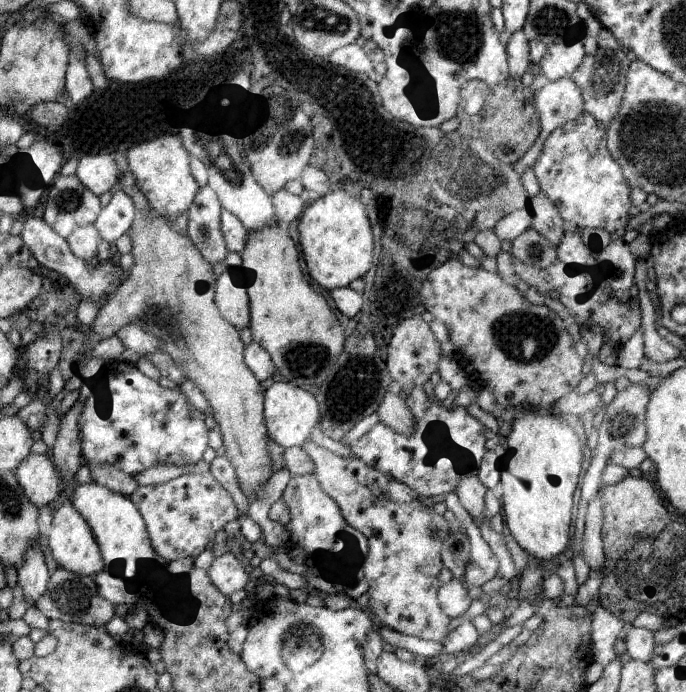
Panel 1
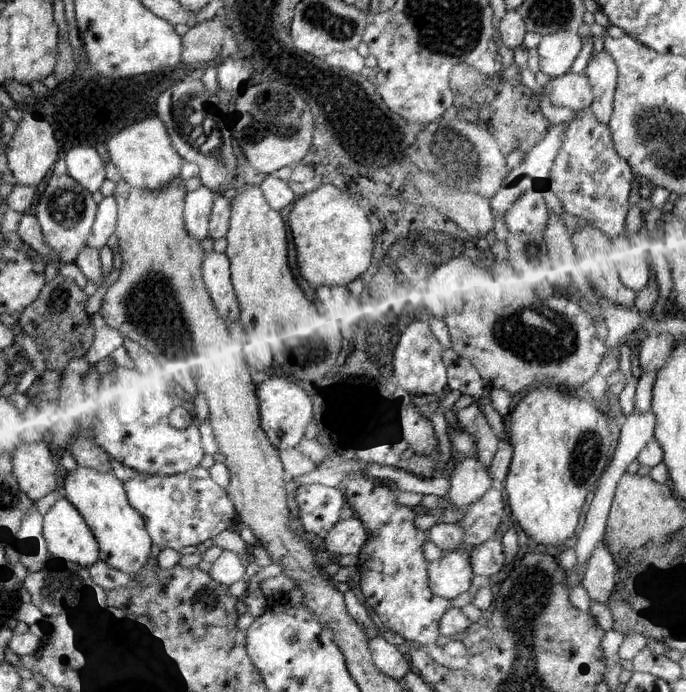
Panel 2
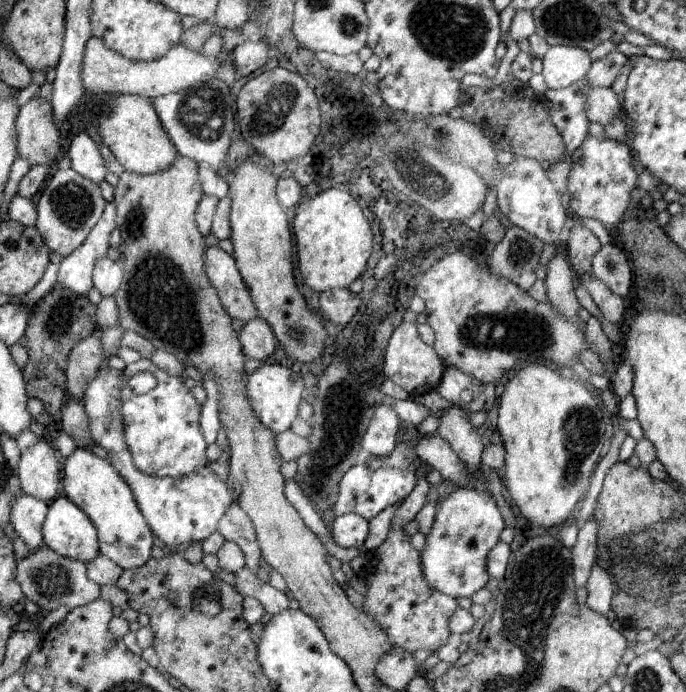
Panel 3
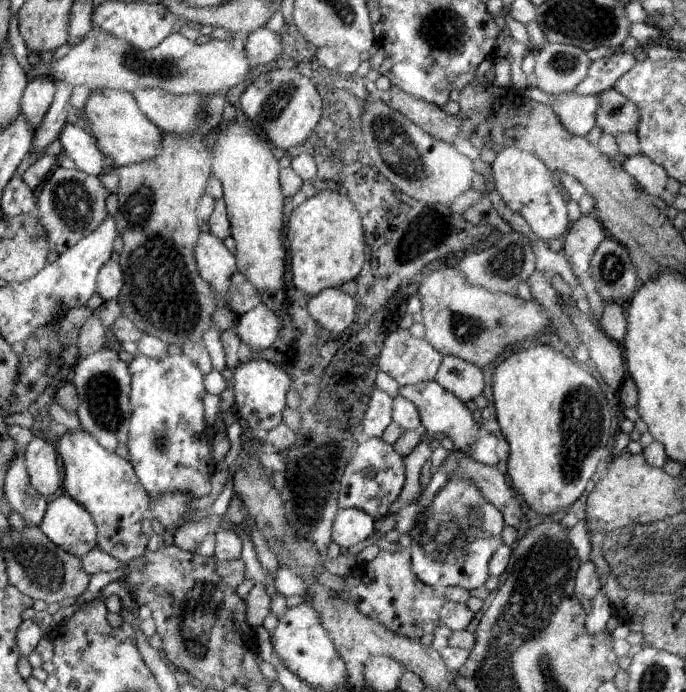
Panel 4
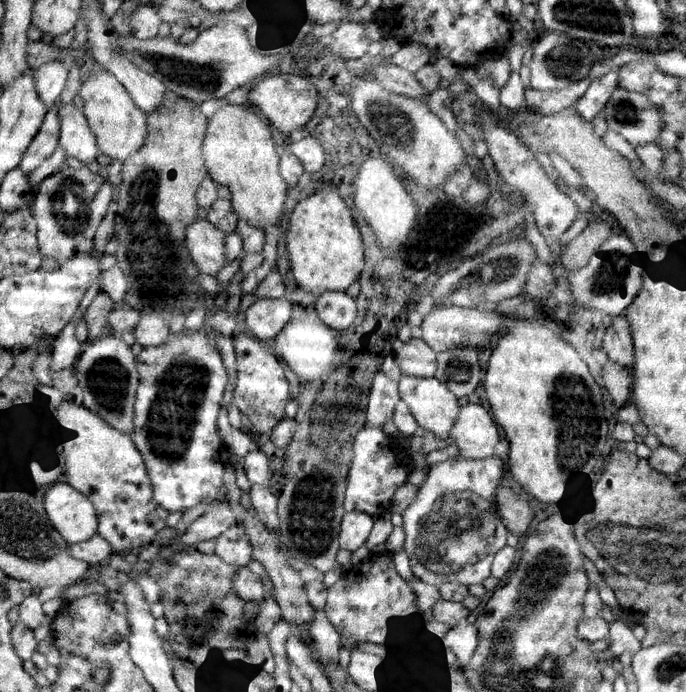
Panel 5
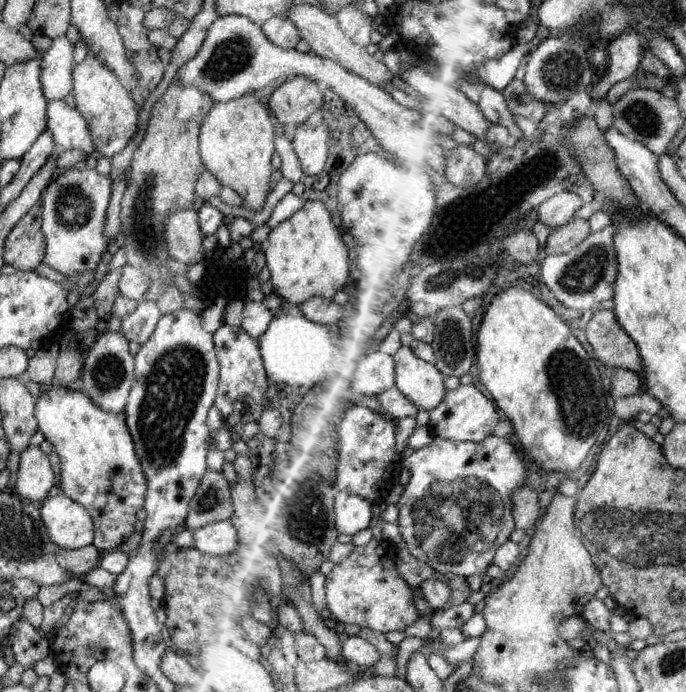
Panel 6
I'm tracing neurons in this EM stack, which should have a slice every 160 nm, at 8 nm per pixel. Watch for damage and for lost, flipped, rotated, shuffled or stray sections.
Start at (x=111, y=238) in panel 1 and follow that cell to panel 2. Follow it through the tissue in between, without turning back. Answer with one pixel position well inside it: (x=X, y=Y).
(x=107, y=217)

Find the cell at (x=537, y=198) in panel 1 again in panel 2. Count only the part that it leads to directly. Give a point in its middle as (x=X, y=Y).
(x=560, y=245)

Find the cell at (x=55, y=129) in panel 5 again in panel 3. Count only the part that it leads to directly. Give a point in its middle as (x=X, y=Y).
(x=68, y=90)

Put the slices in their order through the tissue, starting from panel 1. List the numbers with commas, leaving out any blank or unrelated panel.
1, 2, 3, 4, 5, 6

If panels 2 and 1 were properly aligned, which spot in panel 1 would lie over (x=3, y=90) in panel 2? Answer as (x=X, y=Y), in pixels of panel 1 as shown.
(x=13, y=94)

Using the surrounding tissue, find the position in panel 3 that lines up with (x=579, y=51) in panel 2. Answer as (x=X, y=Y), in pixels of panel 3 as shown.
(x=587, y=63)

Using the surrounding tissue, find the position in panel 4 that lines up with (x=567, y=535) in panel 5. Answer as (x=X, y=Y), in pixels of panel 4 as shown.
(x=567, y=533)

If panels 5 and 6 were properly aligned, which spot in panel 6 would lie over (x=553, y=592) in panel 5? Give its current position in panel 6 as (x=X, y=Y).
(x=553, y=588)

